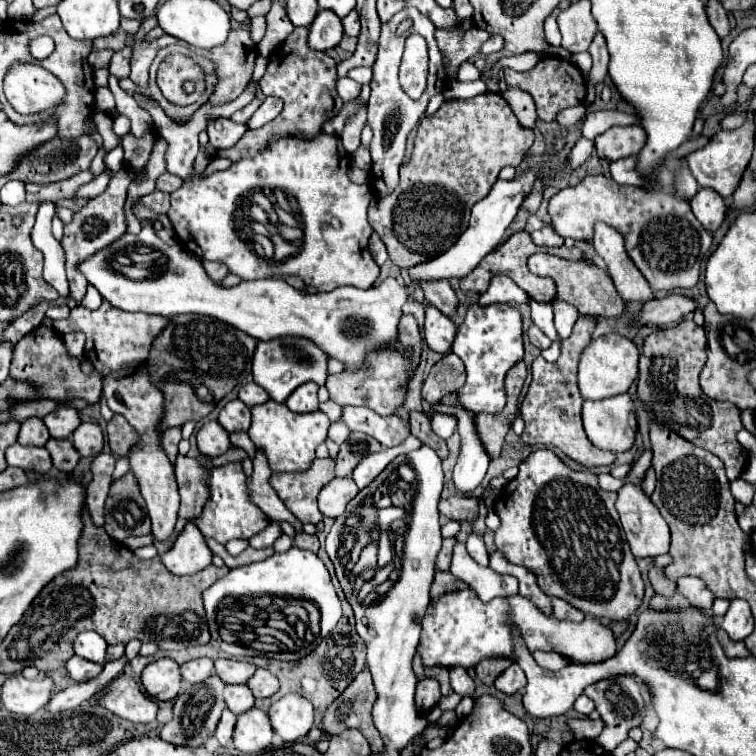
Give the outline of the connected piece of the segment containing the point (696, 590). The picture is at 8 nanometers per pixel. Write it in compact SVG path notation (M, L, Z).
M682 577L678 581L678 593L682 597L686 597L694 607L698 607L702 611L712 609L714 595L710 593L710 589L698 577Z

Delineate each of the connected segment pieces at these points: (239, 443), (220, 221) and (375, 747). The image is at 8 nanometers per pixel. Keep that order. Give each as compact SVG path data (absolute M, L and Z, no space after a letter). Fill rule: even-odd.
M232 433L230 435L230 441L232 441L232 445L236 445L236 447L242 447L248 455L250 455L250 459L254 457L254 451L256 451L256 447L254 447L254 443L250 441L250 437L248 437L248 433Z
M250 82L237 99L224 107L202 105L184 125L174 125L158 105L140 103L140 107L152 115L156 131L168 141L168 173L184 179L184 185L172 193L172 205L168 211L179 243L204 261L224 263L228 271L238 275L242 281L266 277L300 277L306 285L318 291L332 291L340 285L370 289L380 273L380 267L368 251L372 227L366 219L366 211L372 201L372 191L368 185L356 185L352 181L346 185L346 153L342 153L342 145L336 135L320 133L310 141L286 137L272 143L254 159L232 163L228 169L216 171L206 179L192 173L192 163L201 148L198 136L206 130L209 118L230 118L255 98L257 86L258 83ZM264 187L264 195L272 195L276 205L290 205L296 209L304 223L300 253L284 261L262 259L252 251L252 247L248 247L244 239L240 239L240 235L236 235L236 209L240 197L246 197L252 191L260 191Z
M360 671L346 691L326 709L322 719L322 731L330 737L342 733L344 729L358 729L370 743L372 753L382 753L382 737L372 721L372 705L376 701L376 689L370 671Z

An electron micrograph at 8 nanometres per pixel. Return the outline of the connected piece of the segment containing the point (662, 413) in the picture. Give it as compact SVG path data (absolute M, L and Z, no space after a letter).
M682 321L674 327L664 327L664 329L654 329L642 345L642 355L640 355L640 379L638 379L638 399L642 401L646 411L652 411L652 417L662 425L672 431L676 431L680 437L686 441L694 443L696 447L708 449L716 457L720 457L726 465L726 475L728 479L738 479L742 473L742 467L746 467L750 453L738 443L736 435L742 429L740 423L740 413L736 405L730 405L726 401L714 401L706 397L698 385L698 375L706 363L706 335L704 329L698 327L694 321Z

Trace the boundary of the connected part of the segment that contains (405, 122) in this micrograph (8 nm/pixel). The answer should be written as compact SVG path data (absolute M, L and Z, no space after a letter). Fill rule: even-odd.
M404 9L400 13L396 13L388 23L382 25L382 33L380 33L380 41L378 41L378 57L376 57L376 63L372 67L374 71L374 77L372 77L372 95L370 95L370 101L368 101L368 125L372 127L374 131L374 137L372 137L372 143L370 143L370 153L372 153L372 175L370 175L370 187L374 191L376 197L386 197L390 195L396 187L398 187L398 181L400 181L400 175L398 175L398 169L400 165L404 163L404 157L406 157L406 139L410 135L410 131L420 123L420 119L424 117L424 111L426 111L426 105L428 101L440 93L440 87L442 83L446 83L446 71L444 71L444 61L442 61L442 53L436 45L436 27L432 25L432 21L422 15L418 9ZM404 19L414 19L414 25L412 29L408 29L402 37L396 37L396 27L400 21ZM412 33L418 33L426 39L428 43L428 51L430 51L430 69L428 69L428 89L424 91L424 95L414 101L410 99L398 79L396 79L396 73L398 73L398 67L400 67L400 59L402 59L402 51L404 51L404 41L408 35Z

